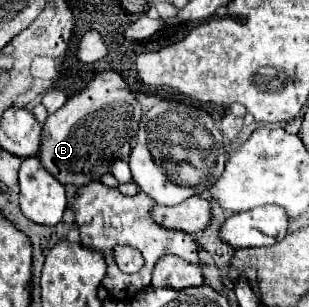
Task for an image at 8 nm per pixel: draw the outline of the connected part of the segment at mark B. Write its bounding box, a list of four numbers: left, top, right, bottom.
[41,72,143,186]

